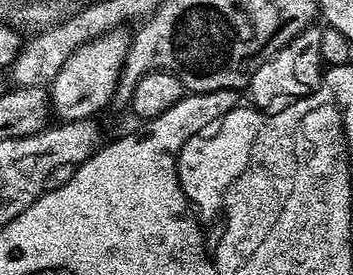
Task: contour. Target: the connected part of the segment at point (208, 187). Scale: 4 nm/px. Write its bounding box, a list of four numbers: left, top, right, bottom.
[177,104,257,223]

